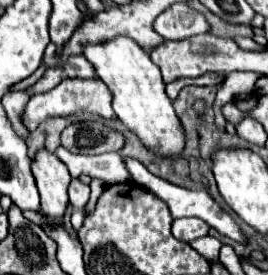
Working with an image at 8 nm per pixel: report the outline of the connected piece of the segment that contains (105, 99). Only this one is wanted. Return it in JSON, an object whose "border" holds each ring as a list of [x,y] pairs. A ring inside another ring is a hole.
{"border":[[[65,78],[61,84],[57,84],[53,90],[45,92],[45,94],[37,94],[29,100],[27,104],[27,110],[23,112],[23,124],[29,128],[29,130],[35,130],[43,120],[47,118],[55,118],[55,116],[73,116],[77,114],[79,110],[81,112],[93,112],[93,114],[99,114],[103,120],[107,122],[113,122],[117,116],[113,112],[113,94],[111,90],[107,88],[107,84],[99,78],[89,78],[89,80],[81,80],[81,78]]]}

